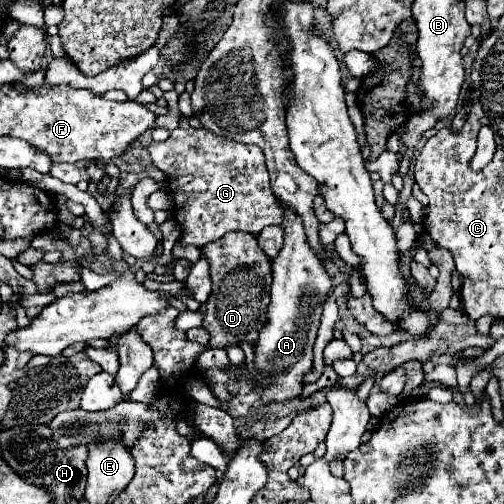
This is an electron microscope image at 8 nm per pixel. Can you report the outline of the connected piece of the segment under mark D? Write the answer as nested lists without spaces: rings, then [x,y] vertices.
[[[232,231],[220,241],[202,247],[202,257],[210,263],[212,293],[206,303],[200,305],[204,315],[202,327],[210,333],[210,347],[226,349],[230,345],[256,345],[258,335],[266,325],[266,307],[270,303],[270,283],[272,283],[272,261],[256,243],[252,233]]]

